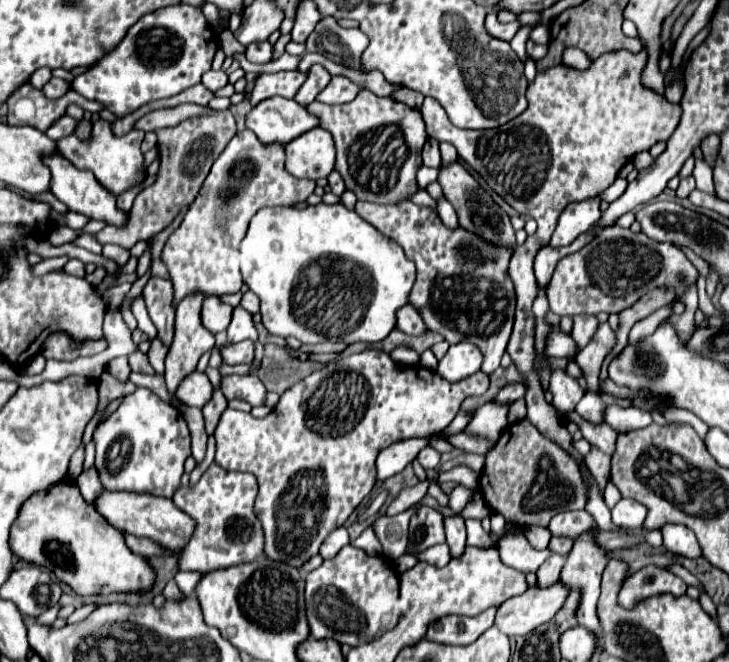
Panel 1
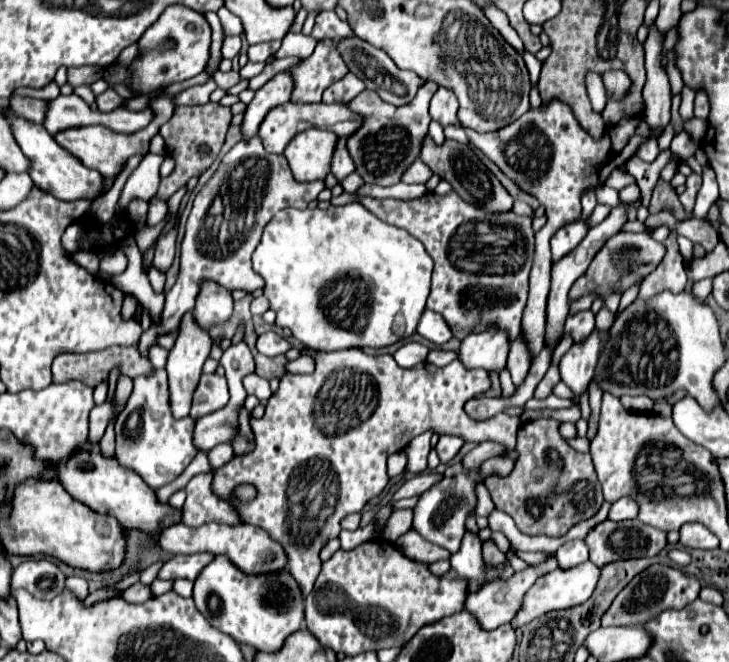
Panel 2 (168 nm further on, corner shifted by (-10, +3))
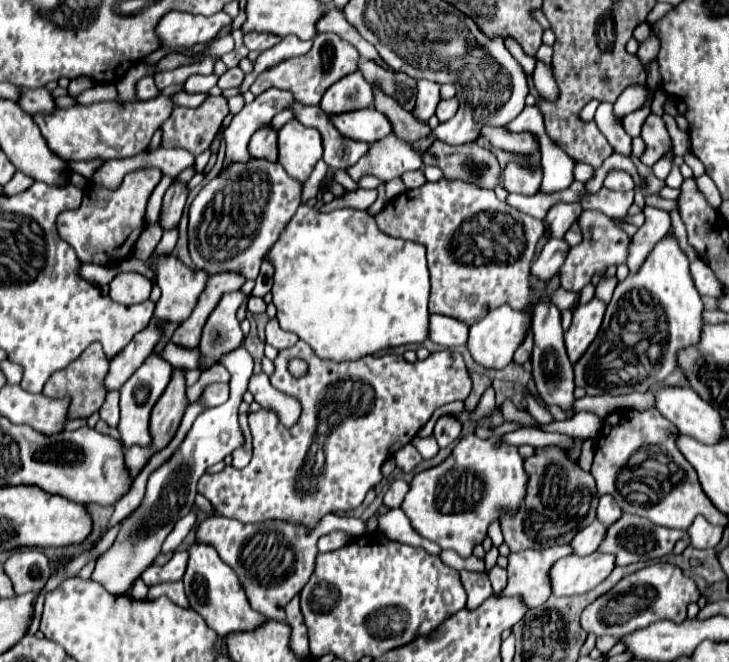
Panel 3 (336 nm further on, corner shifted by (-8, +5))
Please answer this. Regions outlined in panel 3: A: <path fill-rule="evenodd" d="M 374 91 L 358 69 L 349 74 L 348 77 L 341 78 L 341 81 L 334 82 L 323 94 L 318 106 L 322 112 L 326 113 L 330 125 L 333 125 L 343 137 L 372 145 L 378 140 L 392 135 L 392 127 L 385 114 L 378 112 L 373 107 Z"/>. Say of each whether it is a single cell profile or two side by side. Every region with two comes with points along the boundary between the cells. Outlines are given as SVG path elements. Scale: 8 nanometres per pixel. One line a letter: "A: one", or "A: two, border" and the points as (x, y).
A: two, border (372, 106), (349, 110), (326, 114)

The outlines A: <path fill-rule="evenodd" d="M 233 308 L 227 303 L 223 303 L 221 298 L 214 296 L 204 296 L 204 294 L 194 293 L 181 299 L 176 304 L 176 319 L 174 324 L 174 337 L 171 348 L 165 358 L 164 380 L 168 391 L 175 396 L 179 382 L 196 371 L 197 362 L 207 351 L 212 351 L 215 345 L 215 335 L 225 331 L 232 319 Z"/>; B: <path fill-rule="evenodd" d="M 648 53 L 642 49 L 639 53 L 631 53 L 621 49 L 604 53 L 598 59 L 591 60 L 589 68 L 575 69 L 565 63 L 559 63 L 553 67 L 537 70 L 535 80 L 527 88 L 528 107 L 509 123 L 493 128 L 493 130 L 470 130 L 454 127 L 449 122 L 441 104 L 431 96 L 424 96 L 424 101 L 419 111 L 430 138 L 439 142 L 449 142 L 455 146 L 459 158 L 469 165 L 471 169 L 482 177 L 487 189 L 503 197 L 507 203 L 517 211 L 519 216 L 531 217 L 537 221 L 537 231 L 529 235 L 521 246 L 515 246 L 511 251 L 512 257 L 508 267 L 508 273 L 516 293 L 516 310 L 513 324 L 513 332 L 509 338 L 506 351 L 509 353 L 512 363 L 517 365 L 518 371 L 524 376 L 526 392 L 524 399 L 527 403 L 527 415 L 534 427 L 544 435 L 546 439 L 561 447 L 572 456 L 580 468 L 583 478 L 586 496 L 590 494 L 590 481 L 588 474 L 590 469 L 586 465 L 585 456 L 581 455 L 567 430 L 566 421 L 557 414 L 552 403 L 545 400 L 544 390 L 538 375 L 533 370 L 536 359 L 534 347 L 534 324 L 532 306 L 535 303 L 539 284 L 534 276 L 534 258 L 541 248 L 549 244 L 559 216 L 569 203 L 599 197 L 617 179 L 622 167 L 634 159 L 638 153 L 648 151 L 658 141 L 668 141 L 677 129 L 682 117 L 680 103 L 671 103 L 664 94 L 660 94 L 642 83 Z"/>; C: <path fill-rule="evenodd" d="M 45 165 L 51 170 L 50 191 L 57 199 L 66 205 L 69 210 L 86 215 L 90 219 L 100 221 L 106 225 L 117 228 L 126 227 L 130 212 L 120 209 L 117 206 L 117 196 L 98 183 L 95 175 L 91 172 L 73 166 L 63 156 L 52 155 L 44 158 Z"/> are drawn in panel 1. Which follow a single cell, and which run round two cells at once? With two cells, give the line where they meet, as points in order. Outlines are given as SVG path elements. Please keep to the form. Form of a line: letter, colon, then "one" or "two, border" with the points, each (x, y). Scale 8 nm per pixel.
A: two, border (206, 296), (201, 303), (200, 318), (202, 324), (213, 336)
B: one
C: one

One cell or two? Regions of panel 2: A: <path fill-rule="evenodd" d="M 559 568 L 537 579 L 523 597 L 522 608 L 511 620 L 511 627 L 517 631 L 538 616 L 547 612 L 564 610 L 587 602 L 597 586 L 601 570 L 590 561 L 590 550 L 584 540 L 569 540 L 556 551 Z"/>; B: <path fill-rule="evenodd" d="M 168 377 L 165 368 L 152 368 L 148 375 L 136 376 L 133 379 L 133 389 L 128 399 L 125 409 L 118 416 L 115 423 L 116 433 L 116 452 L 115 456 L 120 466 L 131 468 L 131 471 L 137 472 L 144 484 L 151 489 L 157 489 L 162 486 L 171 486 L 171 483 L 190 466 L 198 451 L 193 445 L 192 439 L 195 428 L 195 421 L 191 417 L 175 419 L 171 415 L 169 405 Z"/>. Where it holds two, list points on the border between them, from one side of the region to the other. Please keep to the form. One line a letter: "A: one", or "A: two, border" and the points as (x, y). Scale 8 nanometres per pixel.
A: two, border (589, 560), (586, 559), (573, 567), (559, 568)
B: one

